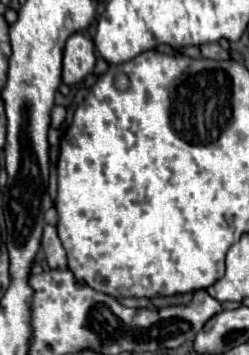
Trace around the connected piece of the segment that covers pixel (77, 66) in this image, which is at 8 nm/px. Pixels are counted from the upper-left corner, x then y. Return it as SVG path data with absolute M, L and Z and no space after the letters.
M73 34L65 44L63 54L63 82L67 86L75 86L85 80L93 72L95 66L95 50L91 38L85 34Z

